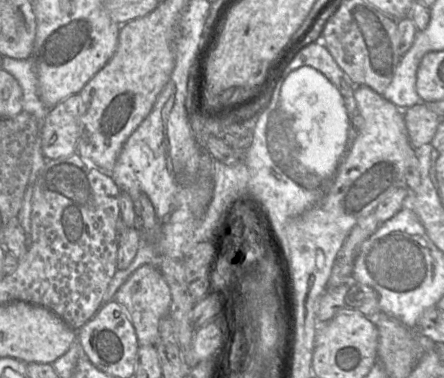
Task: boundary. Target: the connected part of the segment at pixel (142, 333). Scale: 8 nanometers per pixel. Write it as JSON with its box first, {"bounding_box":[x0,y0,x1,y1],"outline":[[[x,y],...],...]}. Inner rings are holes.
{"bounding_box":[114,264,171,347],"outline":[[[144,264],[137,268],[129,279],[115,293],[114,300],[126,308],[126,313],[135,328],[139,347],[155,345],[162,318],[169,314],[171,291],[159,268]]]}

